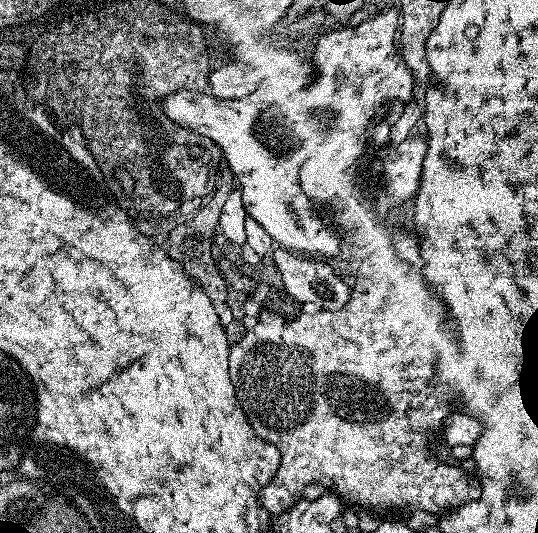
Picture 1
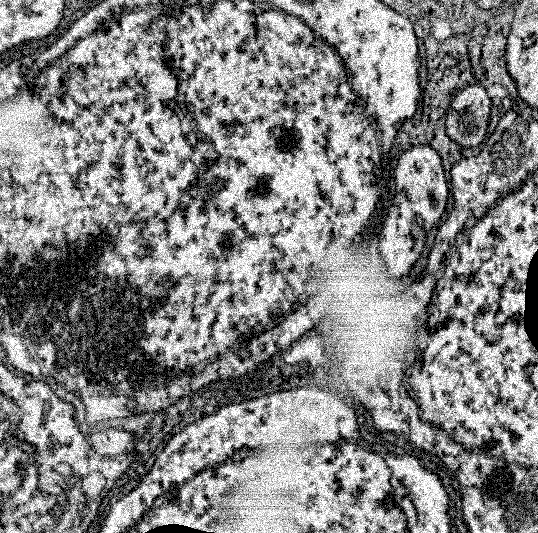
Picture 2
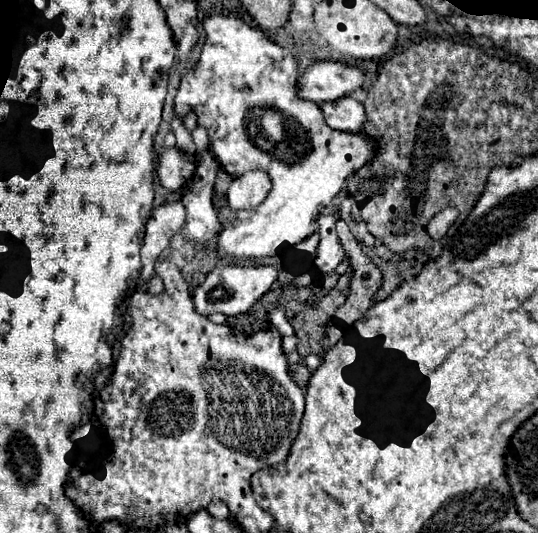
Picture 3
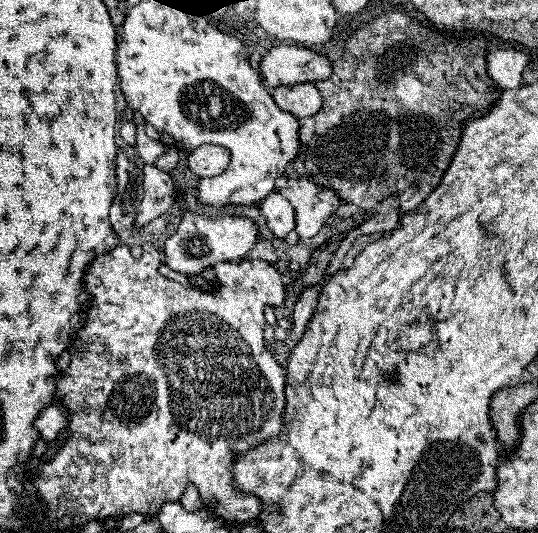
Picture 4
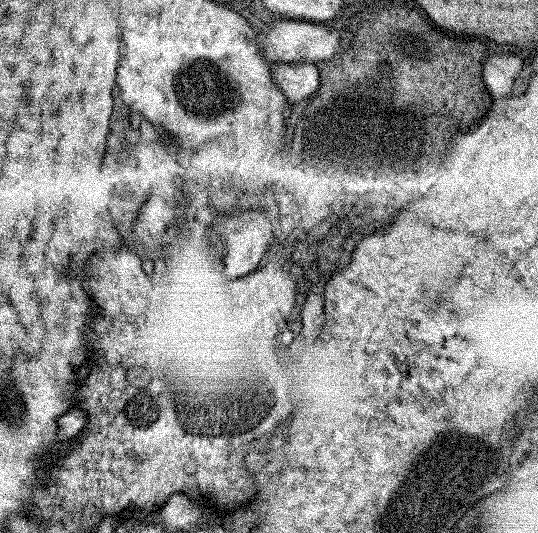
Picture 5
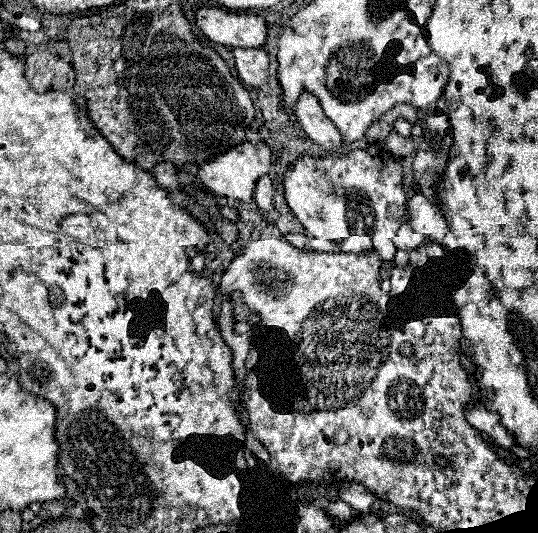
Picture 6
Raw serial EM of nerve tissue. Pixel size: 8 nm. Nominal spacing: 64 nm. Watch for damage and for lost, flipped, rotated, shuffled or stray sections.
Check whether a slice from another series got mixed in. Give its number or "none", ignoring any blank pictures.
2

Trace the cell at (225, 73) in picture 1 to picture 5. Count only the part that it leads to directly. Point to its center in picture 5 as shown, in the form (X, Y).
(299, 82)

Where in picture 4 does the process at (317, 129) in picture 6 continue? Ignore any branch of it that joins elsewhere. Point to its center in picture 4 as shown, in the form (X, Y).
(209, 161)

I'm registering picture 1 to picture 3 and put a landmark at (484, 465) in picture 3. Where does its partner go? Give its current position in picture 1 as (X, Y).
(47, 411)

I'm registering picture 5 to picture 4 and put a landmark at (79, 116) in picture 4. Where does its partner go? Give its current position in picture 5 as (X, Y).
(73, 116)

